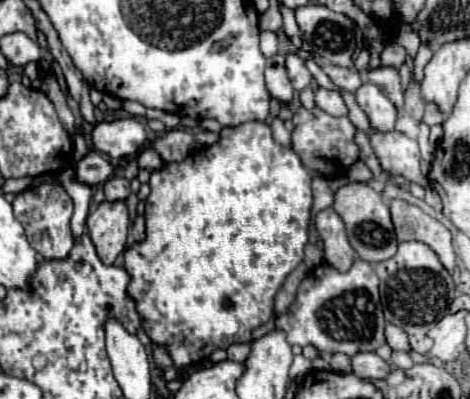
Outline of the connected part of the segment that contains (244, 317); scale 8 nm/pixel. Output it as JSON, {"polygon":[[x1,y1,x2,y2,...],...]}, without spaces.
{"polygon":[[244,122,240,126,222,128,220,140,200,152,194,152,186,156,182,162,164,164,160,170,154,170,150,174,150,196,146,200,146,240,140,244,132,244,124,252,124,268,132,276,132,282,128,286,130,296,136,300,136,310,142,316,142,324,156,344,164,346,174,363,164,369,163,377,167,381,176,378,180,366,196,364,206,358,210,358,212,350,216,348,228,348,230,344,242,344,250,342,250,334,260,324,266,324,274,310,274,296,282,288,286,276,304,260,304,248,308,244,308,222,310,222,310,210,312,210,312,174,302,164,300,156,292,146,282,146,274,140,272,128,266,122]]}

